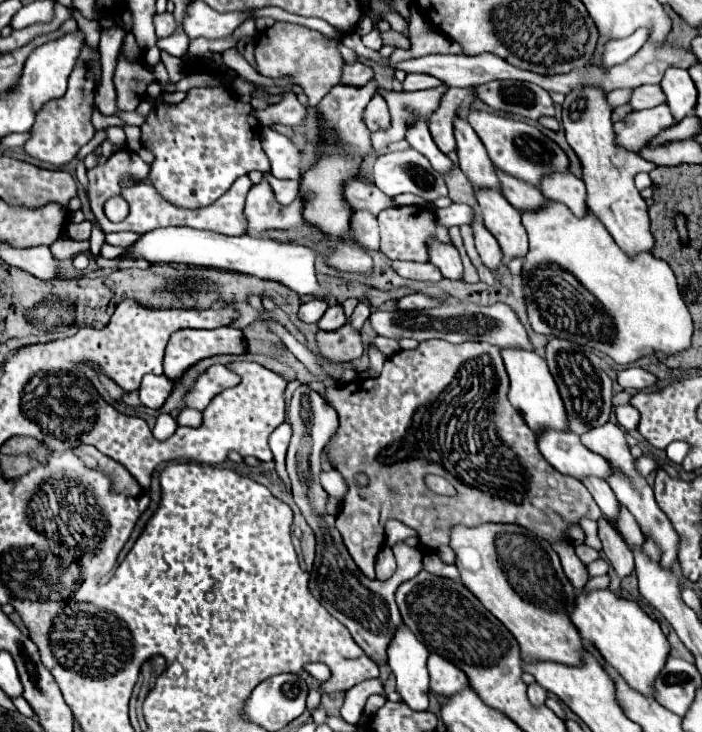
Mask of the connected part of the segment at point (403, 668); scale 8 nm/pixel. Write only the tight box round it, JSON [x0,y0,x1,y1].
[389,625,429,711]

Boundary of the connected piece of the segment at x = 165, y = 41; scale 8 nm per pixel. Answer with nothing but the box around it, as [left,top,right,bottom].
[157,25,189,57]

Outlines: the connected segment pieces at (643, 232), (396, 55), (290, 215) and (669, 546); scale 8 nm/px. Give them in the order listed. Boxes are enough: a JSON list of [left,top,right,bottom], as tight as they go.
[[563,85,653,255],[391,6,463,64],[245,177,305,237],[581,423,677,569]]

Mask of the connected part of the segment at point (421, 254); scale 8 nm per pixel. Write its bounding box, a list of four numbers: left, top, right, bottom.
[377,207,451,263]

